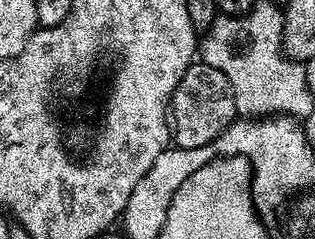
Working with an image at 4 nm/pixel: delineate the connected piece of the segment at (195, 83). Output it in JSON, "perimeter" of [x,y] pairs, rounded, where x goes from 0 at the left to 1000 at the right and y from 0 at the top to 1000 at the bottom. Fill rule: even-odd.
{"perimeter":[[[613,268],[552,368],[533,435],[533,536],[549,615],[641,619],[683,598],[721,527],[752,506],[746,402],[730,339],[689,285]]]}

